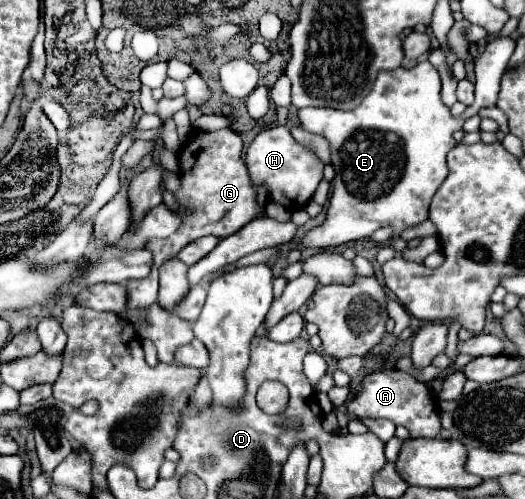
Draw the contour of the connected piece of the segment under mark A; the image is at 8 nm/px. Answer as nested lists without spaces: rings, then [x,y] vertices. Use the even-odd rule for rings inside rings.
[[[385,367],[375,373],[369,373],[363,379],[361,391],[351,397],[347,403],[347,413],[355,417],[369,417],[369,419],[389,419],[395,425],[403,425],[409,429],[411,437],[427,437],[435,439],[441,433],[439,423],[439,409],[437,399],[429,391],[429,387],[415,377],[411,377],[405,371],[399,371],[395,367]]]

